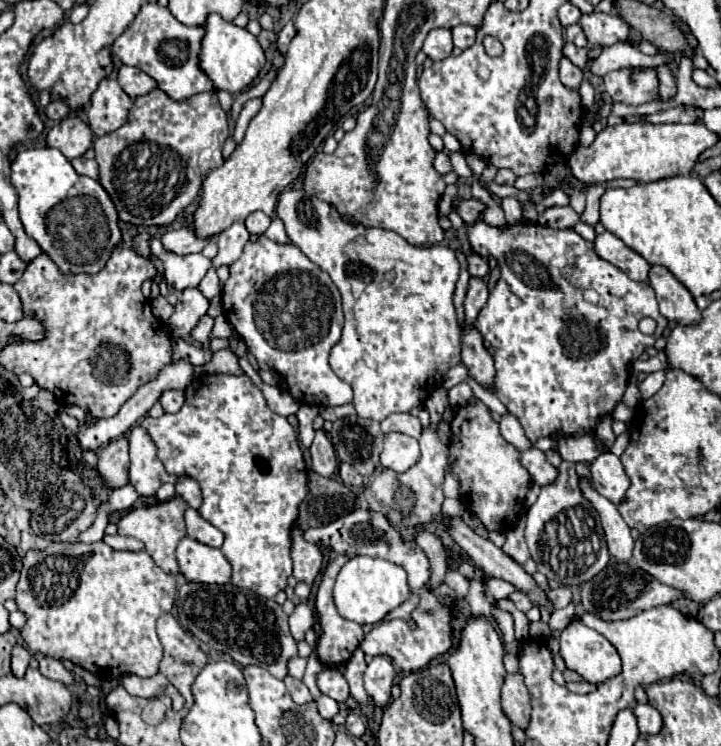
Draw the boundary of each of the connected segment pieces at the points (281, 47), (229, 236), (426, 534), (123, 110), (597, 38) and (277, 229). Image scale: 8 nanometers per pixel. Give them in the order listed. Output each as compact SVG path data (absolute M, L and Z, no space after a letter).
M292 21L287 23L280 31L276 45L279 52L283 53L283 55L286 55L289 44L295 34L296 30Z
M237 221L233 223L229 229L225 229L219 237L217 237L217 245L219 245L219 251L217 255L211 259L213 267L221 267L221 265L231 265L235 263L239 257L241 257L241 251L245 247L245 243L249 241L249 231L245 227L245 223Z
M426 529L417 533L416 543L425 551L431 565L431 577L427 589L433 590L443 583L448 572L447 561L441 541Z
M103 79L87 109L91 131L101 137L119 129L127 121L131 107L133 99L121 89L121 85L115 79Z
M605 13L583 15L579 25L583 27L587 41L593 47L609 47L613 43L629 39L629 27L625 27L625 21L617 15Z
M273 219L273 223L271 223L271 227L265 231L265 235L269 237L269 239L273 239L273 241L277 241L277 243L289 243L289 239L287 239L287 235L285 235L285 227L283 227L283 223L281 223L281 219Z

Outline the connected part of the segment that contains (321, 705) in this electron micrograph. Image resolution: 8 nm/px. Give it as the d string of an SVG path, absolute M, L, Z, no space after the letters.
M319 695L319 697L315 699L315 703L317 703L319 713L321 713L325 719L333 719L333 717L337 715L337 711L339 711L339 703L337 703L335 699L327 697L327 695Z

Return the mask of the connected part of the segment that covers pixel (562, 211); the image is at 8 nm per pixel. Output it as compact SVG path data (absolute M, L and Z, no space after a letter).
M571 205L565 207L549 207L541 217L539 223L541 225L549 225L549 227L557 227L557 229L569 229L579 221L579 215L575 213L575 209Z

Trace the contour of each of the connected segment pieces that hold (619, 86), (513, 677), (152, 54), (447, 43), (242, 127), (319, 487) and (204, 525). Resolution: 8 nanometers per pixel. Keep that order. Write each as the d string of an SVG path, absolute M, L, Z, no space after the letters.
M625 67L603 77L605 89L613 101L625 105L643 105L659 99L659 79L655 67Z
M505 655L503 659L507 675L505 675L505 685L501 689L501 703L505 715L511 719L513 725L527 729L529 717L531 717L531 703L529 703L529 693L527 687L517 671L517 657L515 655Z
M147 3L145 7L141 7L129 29L115 39L113 55L117 55L125 65L139 67L141 71L157 79L159 89L165 91L171 99L187 99L189 95L213 89L211 79L199 69L199 49L203 35L203 27L187 27L177 21L167 7Z
M433 29L433 31L429 31L429 35L427 35L425 43L423 43L423 52L433 62L449 57L453 48L452 34L449 29Z
M261 98L249 100L243 107L240 116L236 122L233 138L239 144L245 135L250 120L257 114L262 106Z
M307 471L307 479L309 491L299 505L297 517L297 527L303 531L309 527L323 527L343 515L349 515L355 509L357 497L353 489L313 471Z
M189 507L185 511L185 523L187 523L187 537L191 537L203 545L209 545L209 547L223 545L223 533L209 521L205 521L195 509Z

